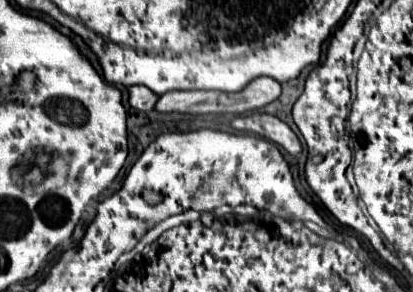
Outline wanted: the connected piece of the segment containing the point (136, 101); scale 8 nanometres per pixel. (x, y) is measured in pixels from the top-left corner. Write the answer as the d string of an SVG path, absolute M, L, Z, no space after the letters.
M134 85L134 87L128 87L130 91L130 105L138 111L152 111L156 101L158 101L158 95L152 93L150 89L142 87L142 85Z

